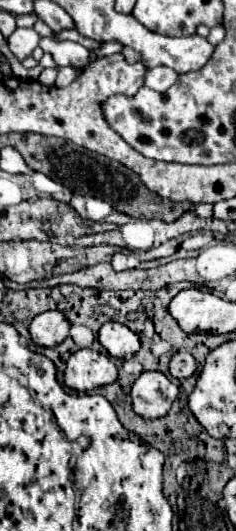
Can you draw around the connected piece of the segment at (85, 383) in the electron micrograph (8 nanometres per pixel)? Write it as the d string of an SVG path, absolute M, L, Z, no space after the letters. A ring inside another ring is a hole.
M81 348L69 356L65 372L63 372L65 386L87 392L117 380L117 366L105 356L89 348Z

